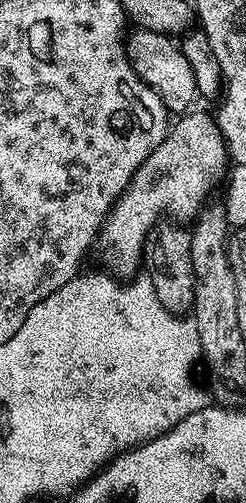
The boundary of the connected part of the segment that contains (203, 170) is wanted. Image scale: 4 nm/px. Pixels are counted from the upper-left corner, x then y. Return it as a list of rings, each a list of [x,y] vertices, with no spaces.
[[[187,112],[178,120],[179,123],[172,125],[168,129],[167,135],[161,140],[161,144],[155,149],[145,160],[145,164],[141,164],[141,168],[137,168],[137,172],[129,180],[129,184],[123,189],[123,194],[115,201],[115,205],[111,207],[111,211],[107,214],[107,218],[103,222],[102,228],[99,230],[97,239],[97,251],[99,250],[99,258],[104,262],[106,269],[112,275],[118,276],[120,279],[127,280],[132,276],[138,275],[139,261],[144,261],[145,248],[149,239],[152,237],[153,231],[159,226],[164,219],[183,220],[181,218],[194,219],[204,206],[208,205],[211,193],[215,189],[220,189],[221,183],[229,174],[229,155],[227,153],[227,145],[221,136],[219,126],[215,123],[214,117],[208,114],[193,114]]]

